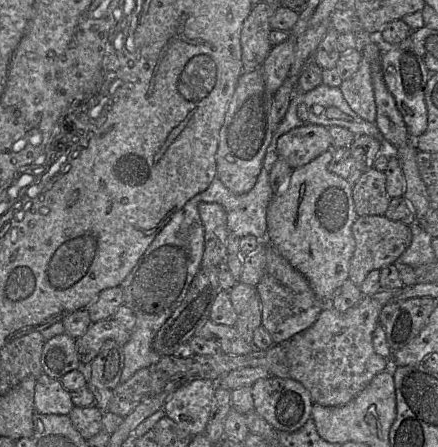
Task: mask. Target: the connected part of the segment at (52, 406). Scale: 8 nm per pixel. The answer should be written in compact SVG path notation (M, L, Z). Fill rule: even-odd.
M42 373L36 381L34 390L35 412L41 414L69 415L74 407L71 395L59 379Z

